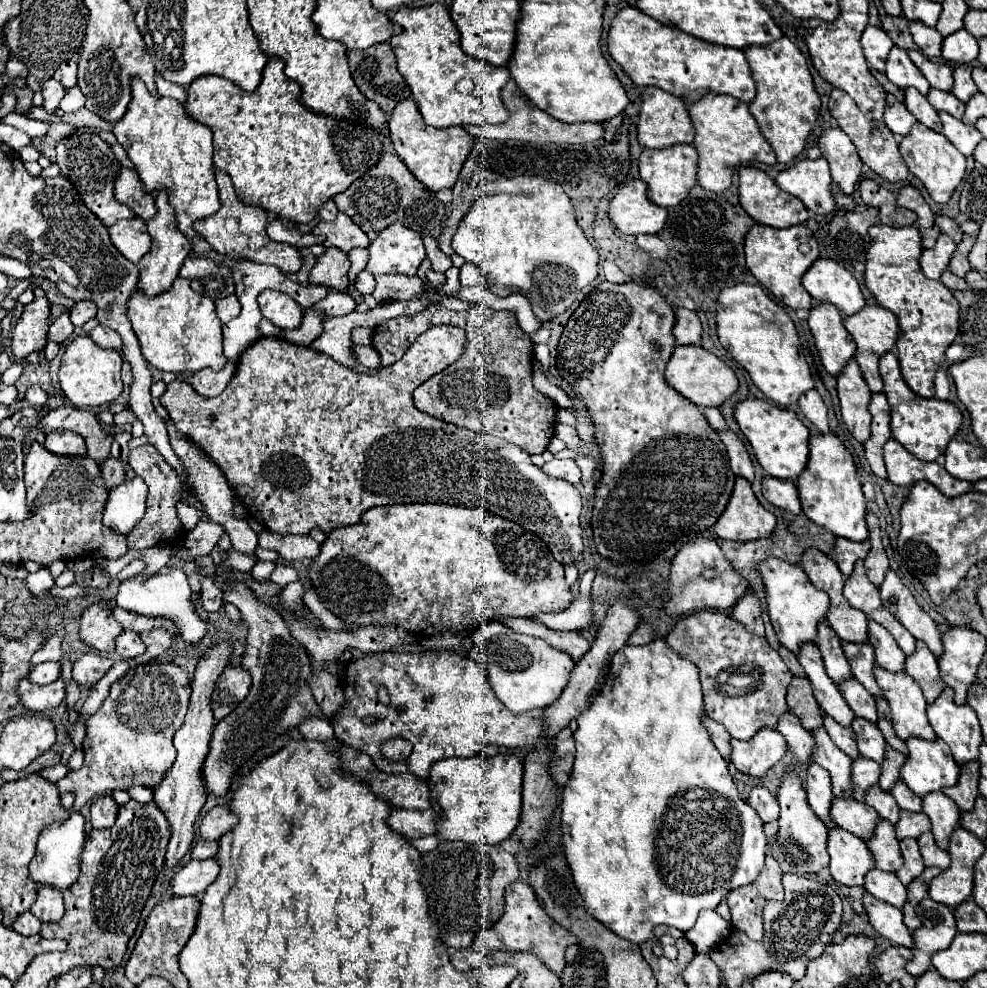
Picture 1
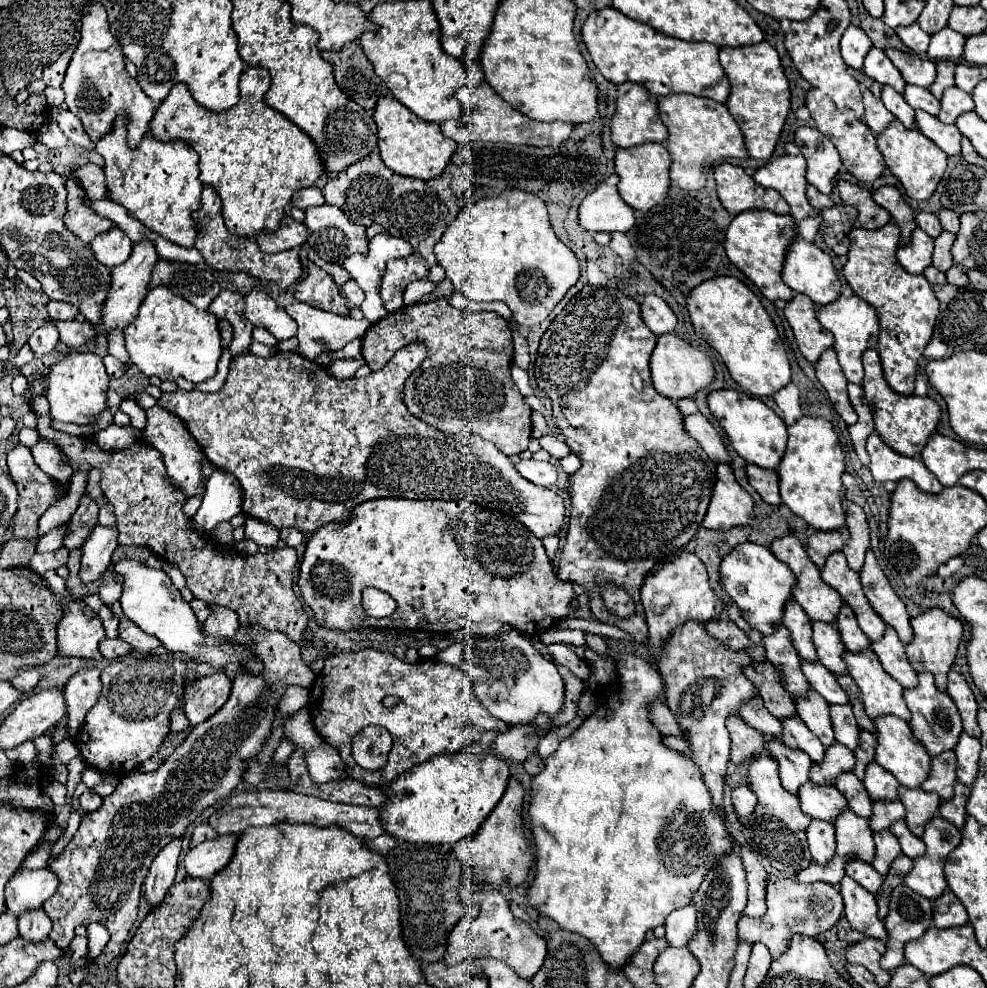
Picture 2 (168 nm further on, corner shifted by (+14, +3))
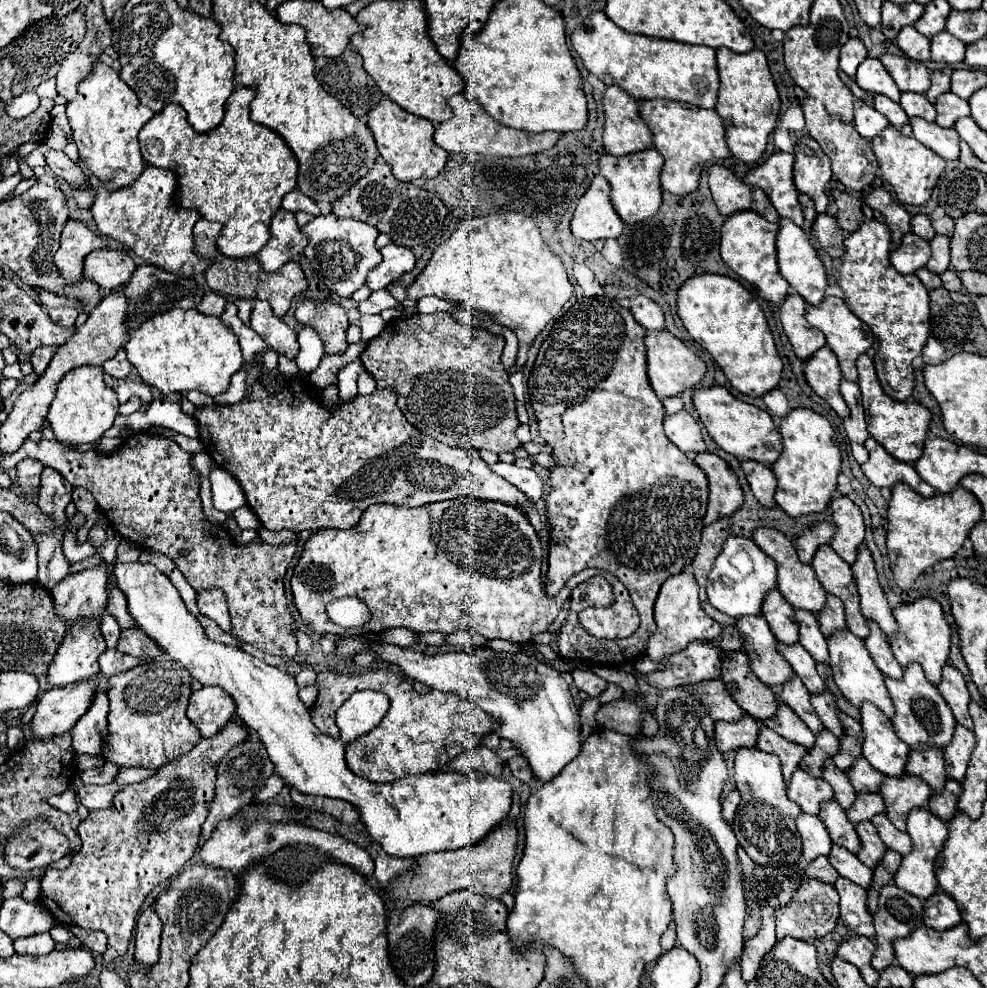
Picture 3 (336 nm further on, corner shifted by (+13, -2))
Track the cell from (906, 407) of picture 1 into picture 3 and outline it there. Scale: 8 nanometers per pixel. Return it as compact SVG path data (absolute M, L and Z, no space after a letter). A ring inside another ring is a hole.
M863 354L857 360L857 370L859 370L859 388L861 388L861 396L863 396L863 408L865 408L865 414L867 414L869 434L891 456L895 456L901 462L913 464L923 452L929 422L931 422L931 412L919 402L897 402L897 400L889 398L881 388L881 382L879 382L877 372L875 372L873 358L869 354Z

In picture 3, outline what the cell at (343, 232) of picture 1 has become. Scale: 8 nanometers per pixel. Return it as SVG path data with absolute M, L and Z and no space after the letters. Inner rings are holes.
M327 214L313 218L309 224L303 226L303 232L307 232L311 238L305 248L305 256L309 258L311 266L317 270L325 286L341 298L351 298L351 294L365 284L367 272L381 262L381 254L375 248L375 238L379 236L379 230L365 222Z

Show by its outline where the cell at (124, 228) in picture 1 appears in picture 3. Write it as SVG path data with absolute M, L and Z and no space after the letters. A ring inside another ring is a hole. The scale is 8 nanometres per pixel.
M103 248L95 250L85 258L85 272L87 280L97 282L103 290L113 290L123 286L131 280L135 270L135 262L123 248Z

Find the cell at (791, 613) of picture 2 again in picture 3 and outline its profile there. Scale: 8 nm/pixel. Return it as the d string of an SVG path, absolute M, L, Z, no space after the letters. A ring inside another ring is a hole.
M775 588L771 590L763 600L763 616L771 626L771 632L779 642L795 644L799 642L797 636L797 618L793 616L795 608L781 596L781 592Z

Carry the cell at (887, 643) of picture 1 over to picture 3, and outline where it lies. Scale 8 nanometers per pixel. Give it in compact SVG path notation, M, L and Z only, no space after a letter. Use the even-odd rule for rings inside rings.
M829 594L825 610L819 612L817 618L819 618L821 632L823 632L825 636L831 636L833 632L839 632L839 630L845 630L845 628L847 628L845 608L843 608L843 602L841 602L837 596L831 596L831 594Z

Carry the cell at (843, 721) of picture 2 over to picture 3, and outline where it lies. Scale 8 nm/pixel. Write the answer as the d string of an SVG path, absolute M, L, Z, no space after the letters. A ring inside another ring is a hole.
M825 690L823 694L811 696L811 704L815 708L815 712L819 714L821 722L825 724L825 728L829 728L837 738L841 738L841 722L837 716L837 700L833 700L833 694L829 690Z

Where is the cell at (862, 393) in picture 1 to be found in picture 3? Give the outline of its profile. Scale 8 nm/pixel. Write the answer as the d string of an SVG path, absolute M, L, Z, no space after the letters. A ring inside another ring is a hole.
M823 346L821 350L817 350L805 364L805 378L809 382L809 386L829 402L829 406L841 416L841 418L849 418L849 408L839 392L839 384L843 380L839 364L837 364L837 356L833 354L833 350L829 346Z

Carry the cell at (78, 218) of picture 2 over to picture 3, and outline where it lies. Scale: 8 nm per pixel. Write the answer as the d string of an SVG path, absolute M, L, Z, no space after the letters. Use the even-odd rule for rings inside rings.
M69 220L63 228L61 248L55 254L55 264L69 282L79 282L83 276L85 256L93 250L105 248L109 240L91 232L81 220Z

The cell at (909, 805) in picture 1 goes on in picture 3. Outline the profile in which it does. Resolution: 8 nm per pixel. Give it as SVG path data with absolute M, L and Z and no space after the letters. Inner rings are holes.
M859 758L851 766L847 776L857 792L879 792L881 784L885 780L885 776L881 772L877 772L865 758Z

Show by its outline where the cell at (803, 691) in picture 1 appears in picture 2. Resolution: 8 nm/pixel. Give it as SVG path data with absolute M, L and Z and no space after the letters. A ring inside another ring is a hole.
M754 661L750 667L744 667L742 673L754 683L758 695L764 699L764 707L778 719L796 715L794 699L784 691L778 671L768 661Z

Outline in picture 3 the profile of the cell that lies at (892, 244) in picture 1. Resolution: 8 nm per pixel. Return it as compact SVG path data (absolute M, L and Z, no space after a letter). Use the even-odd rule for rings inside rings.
M877 220L863 222L859 226L859 230L853 232L845 240L845 256L841 258L843 264L839 266L839 286L845 290L847 306L875 334L873 360L875 360L877 376L879 376L879 382L883 384L883 390L893 400L907 400L913 392L913 380L915 380L911 362L913 362L913 358L921 356L921 350L929 338L929 294L923 288L921 280L917 280L915 274L903 276L903 274L895 272L895 268L889 262L889 246L891 246L891 232L889 232L889 228L885 228L883 222L877 222Z

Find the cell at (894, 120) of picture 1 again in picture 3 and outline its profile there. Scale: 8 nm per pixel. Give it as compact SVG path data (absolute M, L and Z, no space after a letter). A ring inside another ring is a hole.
M855 100L855 128L857 132L871 140L873 136L879 136L889 126L885 116L881 116L873 106L867 106L863 100Z

